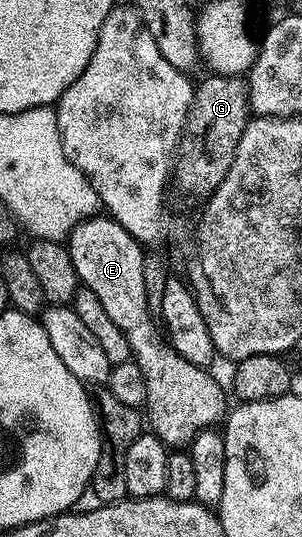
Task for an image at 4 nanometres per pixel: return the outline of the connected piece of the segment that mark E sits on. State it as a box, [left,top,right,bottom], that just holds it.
[67,213,226,449]

